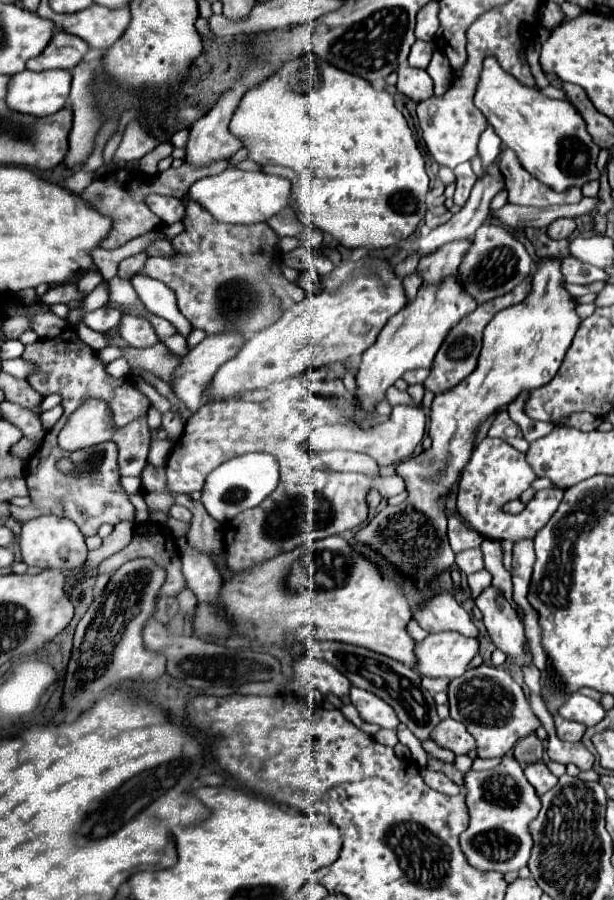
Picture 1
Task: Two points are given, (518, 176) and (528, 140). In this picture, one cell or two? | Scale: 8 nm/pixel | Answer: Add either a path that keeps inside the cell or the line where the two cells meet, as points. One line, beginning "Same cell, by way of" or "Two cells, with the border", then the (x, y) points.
Two cells, with the border (503, 146), (512, 149), (520, 160), (522, 167), (527, 169), (533, 176), (536, 176), (536, 179), (554, 189), (554, 191), (567, 191), (572, 187)

